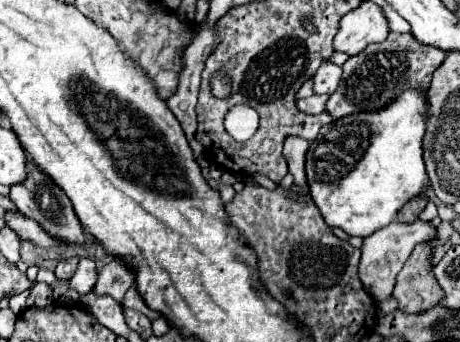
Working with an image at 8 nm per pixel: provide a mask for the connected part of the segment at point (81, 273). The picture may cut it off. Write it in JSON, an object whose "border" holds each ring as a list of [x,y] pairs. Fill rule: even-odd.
{"border":[[[81,258],[79,268],[75,272],[75,276],[71,278],[71,288],[77,290],[81,296],[89,294],[93,290],[93,284],[97,280],[97,268],[95,262],[91,258]]]}

